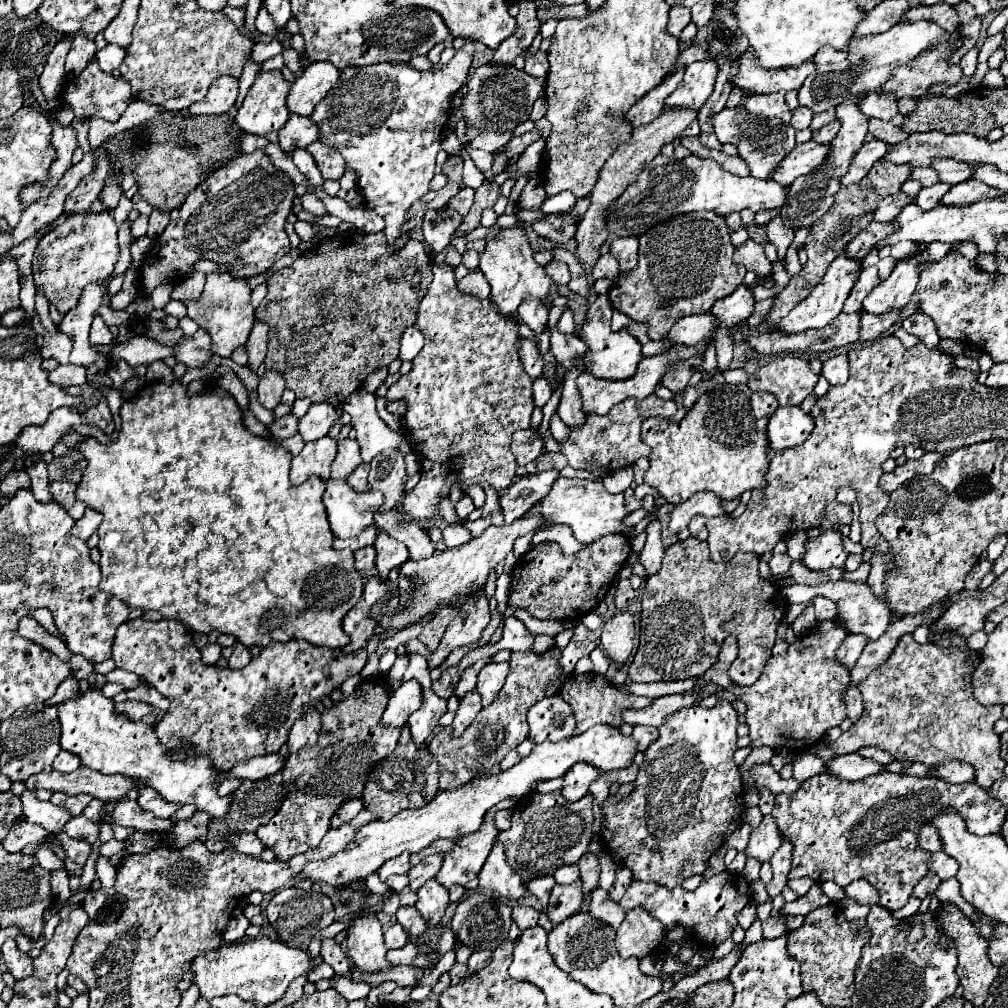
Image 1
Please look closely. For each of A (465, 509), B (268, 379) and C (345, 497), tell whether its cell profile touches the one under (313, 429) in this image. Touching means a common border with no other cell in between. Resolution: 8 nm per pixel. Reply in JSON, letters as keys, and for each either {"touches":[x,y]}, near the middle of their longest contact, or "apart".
{"A":"apart","B":"apart","C":"apart"}

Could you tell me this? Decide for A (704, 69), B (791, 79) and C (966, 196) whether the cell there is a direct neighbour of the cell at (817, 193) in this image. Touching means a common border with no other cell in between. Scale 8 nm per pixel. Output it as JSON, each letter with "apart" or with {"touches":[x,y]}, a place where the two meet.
{"A":"apart","B":"apart","C":"apart"}

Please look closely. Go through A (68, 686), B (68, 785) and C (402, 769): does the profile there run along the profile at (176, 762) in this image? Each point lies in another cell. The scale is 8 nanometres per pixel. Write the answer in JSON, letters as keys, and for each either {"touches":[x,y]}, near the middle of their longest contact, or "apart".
{"A":{"touches":[69,699]},"B":{"touches":[112,774]},"C":"apart"}

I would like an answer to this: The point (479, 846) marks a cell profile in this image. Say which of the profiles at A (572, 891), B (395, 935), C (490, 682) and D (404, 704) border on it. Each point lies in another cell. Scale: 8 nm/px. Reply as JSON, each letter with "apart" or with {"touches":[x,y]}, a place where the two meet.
{"A":"apart","B":"apart","C":"apart","D":"apart"}

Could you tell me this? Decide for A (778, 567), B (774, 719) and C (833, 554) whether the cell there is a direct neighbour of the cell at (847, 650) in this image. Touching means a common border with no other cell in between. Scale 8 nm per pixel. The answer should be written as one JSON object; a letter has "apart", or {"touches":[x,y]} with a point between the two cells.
{"A":"apart","B":{"touches":[835,653]},"C":"apart"}

